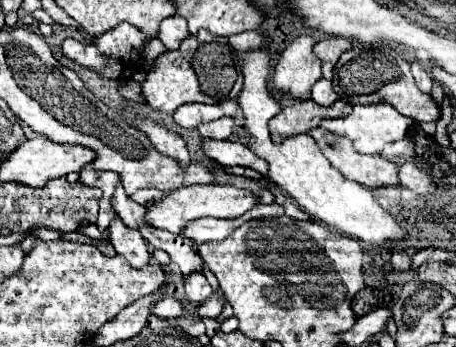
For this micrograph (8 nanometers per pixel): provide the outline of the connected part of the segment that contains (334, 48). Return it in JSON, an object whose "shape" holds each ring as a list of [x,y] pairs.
{"shape":[[[325,38],[321,42],[317,42],[313,46],[313,52],[317,54],[317,58],[321,60],[321,68],[323,68],[323,78],[331,80],[333,76],[333,68],[339,60],[339,56],[351,48],[351,42],[345,38]]]}

